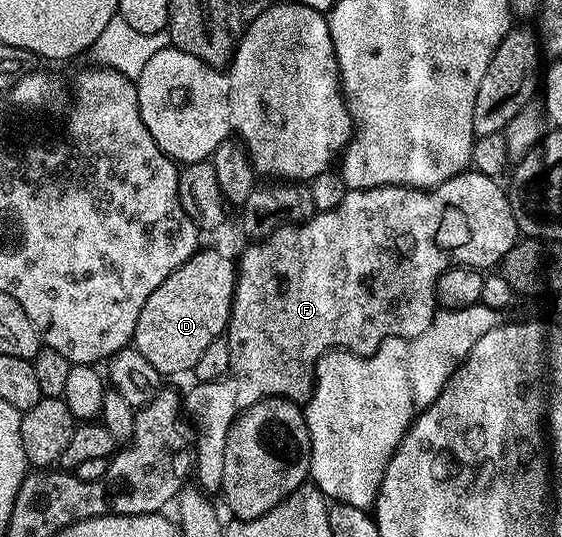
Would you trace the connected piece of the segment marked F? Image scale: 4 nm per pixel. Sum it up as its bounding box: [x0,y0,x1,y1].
[182,168,518,492]

